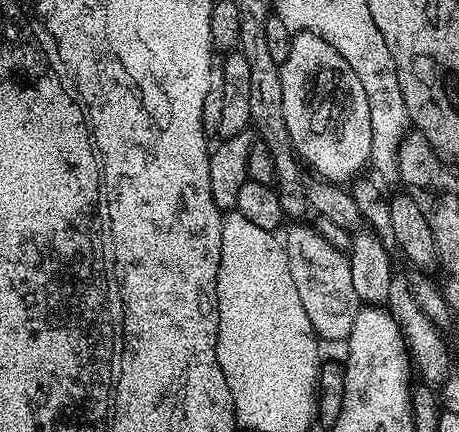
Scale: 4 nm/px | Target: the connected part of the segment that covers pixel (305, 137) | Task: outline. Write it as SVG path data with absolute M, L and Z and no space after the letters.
M300 31L292 36L290 57L280 64L282 77L282 114L286 116L286 129L290 133L292 150L301 164L313 171L313 176L328 183L348 185L354 177L369 166L371 157L370 106L362 82L347 64L346 58L328 44L322 36L310 31Z

